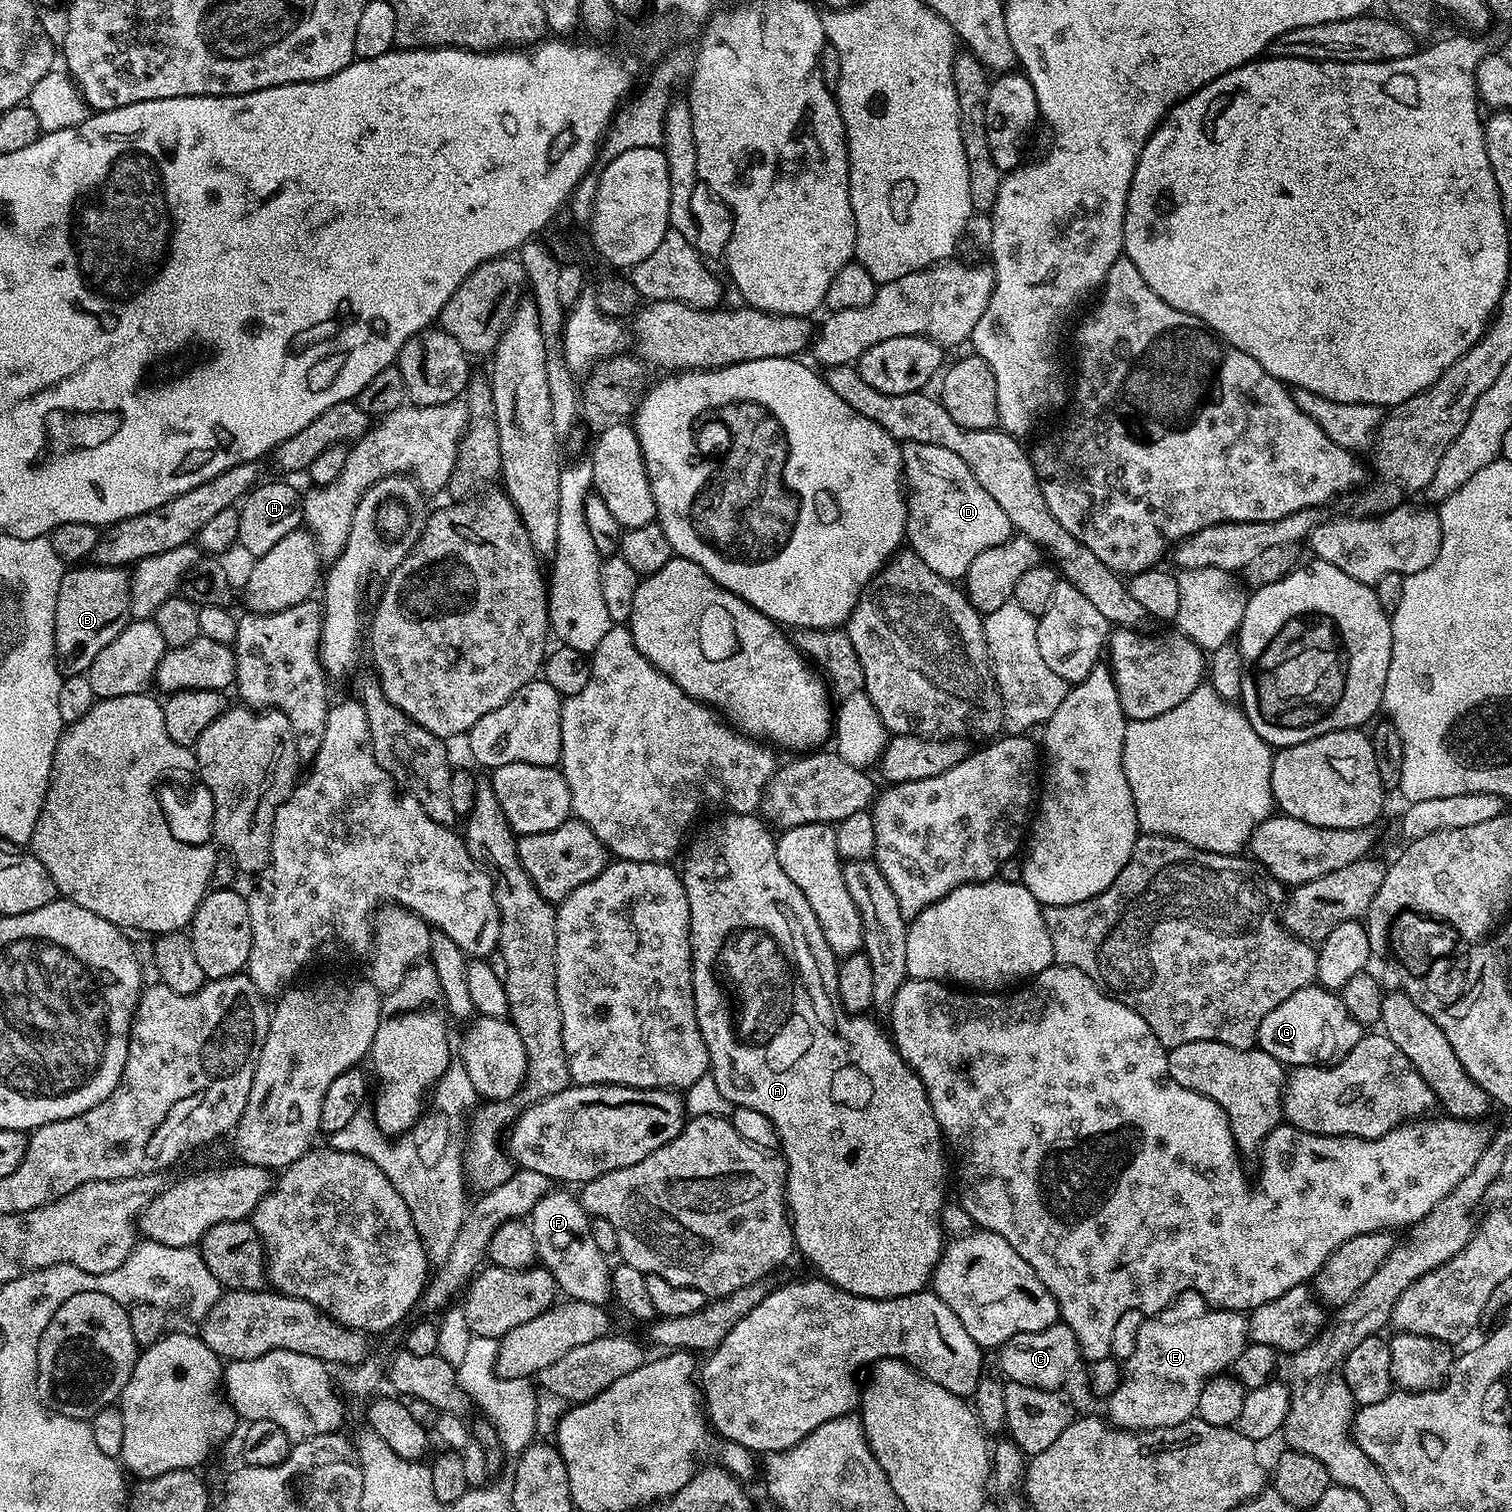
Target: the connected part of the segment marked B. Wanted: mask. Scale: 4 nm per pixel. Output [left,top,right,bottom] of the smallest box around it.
[54,562,131,674]

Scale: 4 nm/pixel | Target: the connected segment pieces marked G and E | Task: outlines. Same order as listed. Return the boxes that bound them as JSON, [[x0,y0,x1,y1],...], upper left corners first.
[[1256,986,1362,1066],[1106,1310,1249,1432]]

